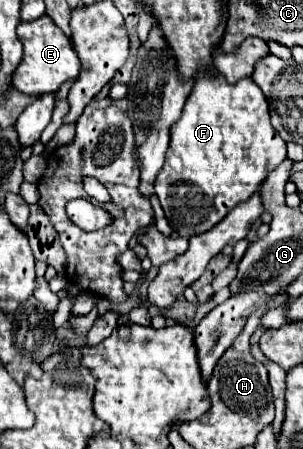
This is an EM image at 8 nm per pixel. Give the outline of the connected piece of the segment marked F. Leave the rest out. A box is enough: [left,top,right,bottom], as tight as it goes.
[155,73,285,237]

